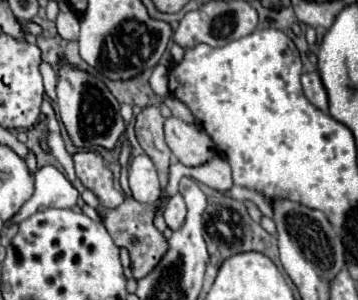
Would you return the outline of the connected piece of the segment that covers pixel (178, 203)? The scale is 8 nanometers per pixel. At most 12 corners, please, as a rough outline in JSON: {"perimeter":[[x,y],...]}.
{"perimeter":[[173,195],[163,211],[165,223],[177,231],[185,223],[185,199]]}

